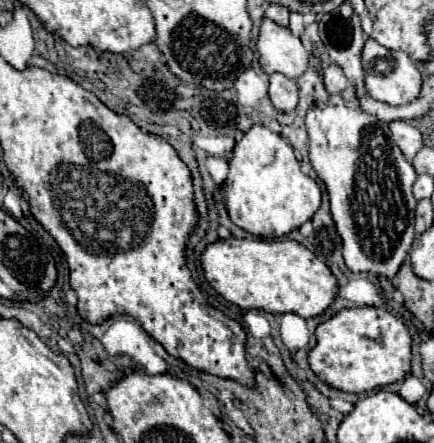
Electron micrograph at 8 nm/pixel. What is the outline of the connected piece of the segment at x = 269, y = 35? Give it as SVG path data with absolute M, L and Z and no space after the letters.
M272 19L262 21L256 49L260 53L260 65L268 75L278 71L290 79L298 79L308 69L310 53L302 41L288 27L276 25Z

